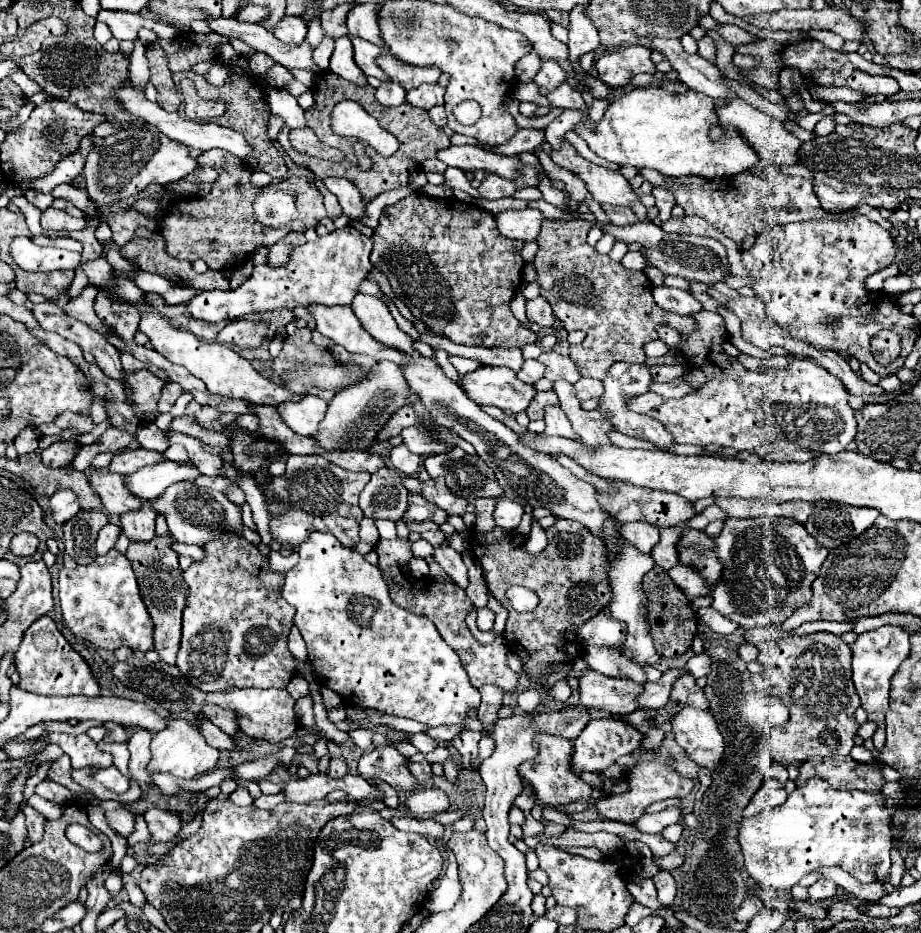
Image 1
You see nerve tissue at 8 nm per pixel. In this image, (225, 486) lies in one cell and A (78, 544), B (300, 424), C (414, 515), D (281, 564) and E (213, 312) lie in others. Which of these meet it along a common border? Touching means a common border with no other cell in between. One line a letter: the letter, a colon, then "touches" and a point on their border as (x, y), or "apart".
A: apart
B: apart
C: apart
D: apart
E: apart

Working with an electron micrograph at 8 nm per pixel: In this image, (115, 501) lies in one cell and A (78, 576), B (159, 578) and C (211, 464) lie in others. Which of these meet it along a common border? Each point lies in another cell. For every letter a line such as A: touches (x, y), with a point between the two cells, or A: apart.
A: apart
B: apart
C: apart

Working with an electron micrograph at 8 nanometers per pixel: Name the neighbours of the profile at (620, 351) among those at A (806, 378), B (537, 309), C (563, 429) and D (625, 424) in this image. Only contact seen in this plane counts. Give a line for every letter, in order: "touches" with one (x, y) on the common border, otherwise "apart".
A: touches (694, 327)
B: touches (549, 305)
C: apart
D: touches (620, 361)

